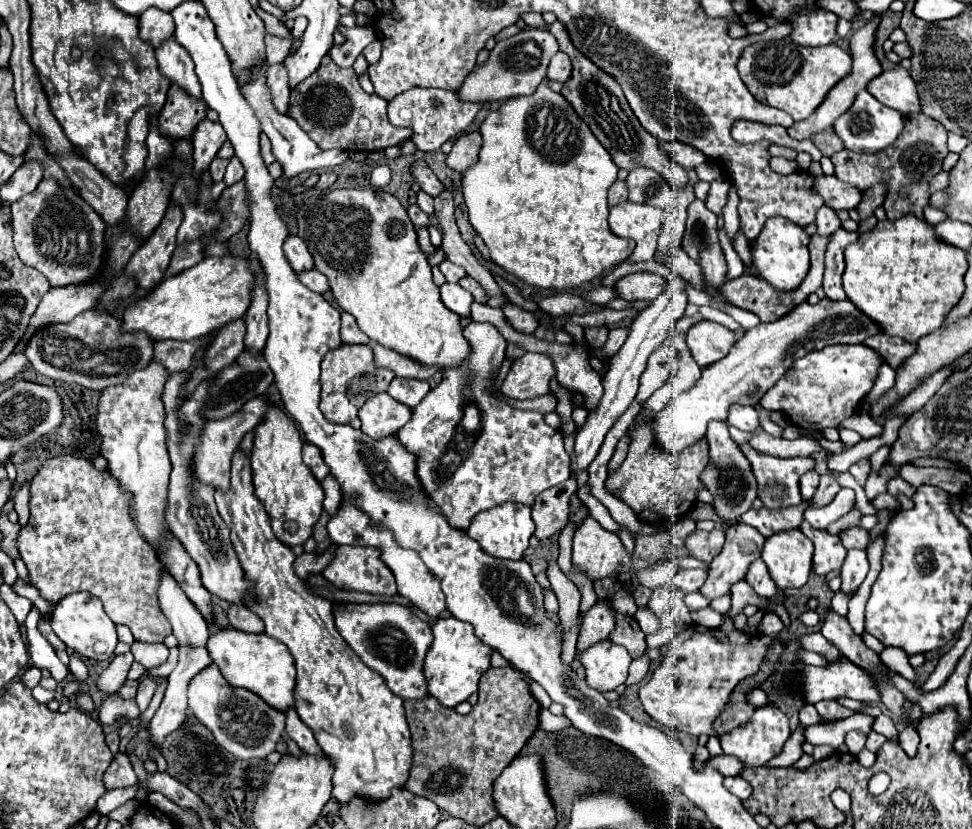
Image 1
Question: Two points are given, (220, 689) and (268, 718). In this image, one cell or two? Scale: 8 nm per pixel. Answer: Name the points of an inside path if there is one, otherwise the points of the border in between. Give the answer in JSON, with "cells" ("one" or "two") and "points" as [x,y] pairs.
{"cells":"one","points":[[242,703]]}

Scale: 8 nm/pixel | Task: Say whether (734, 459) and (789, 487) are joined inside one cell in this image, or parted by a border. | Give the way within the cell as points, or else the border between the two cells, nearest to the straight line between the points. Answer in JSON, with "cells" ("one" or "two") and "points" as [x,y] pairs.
{"cells":"two","points":[[738,445],[743,455],[749,460],[753,473],[757,478],[758,498]]}

